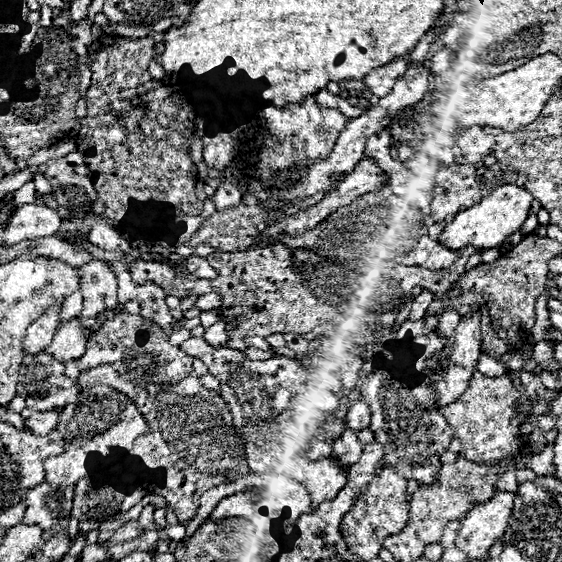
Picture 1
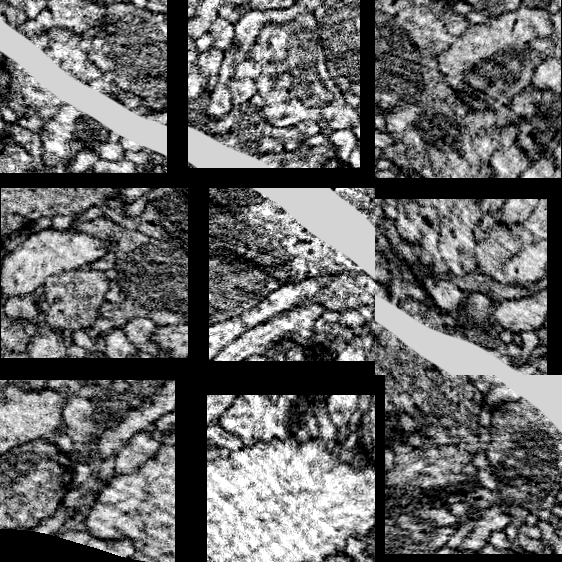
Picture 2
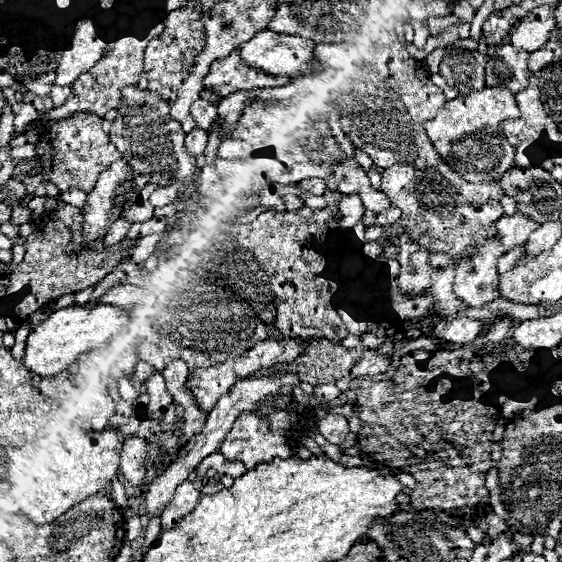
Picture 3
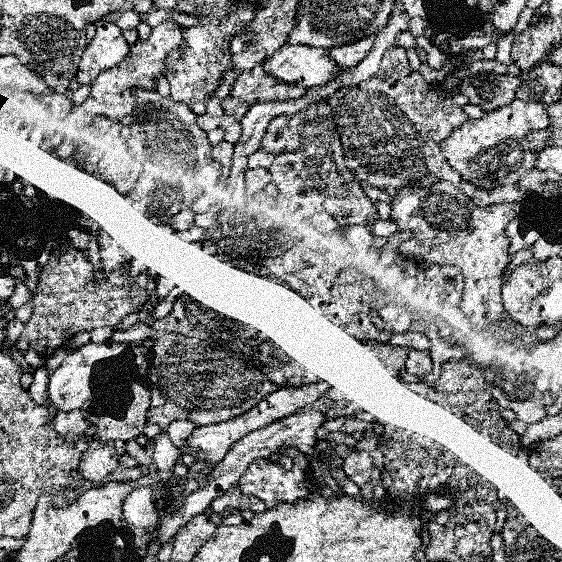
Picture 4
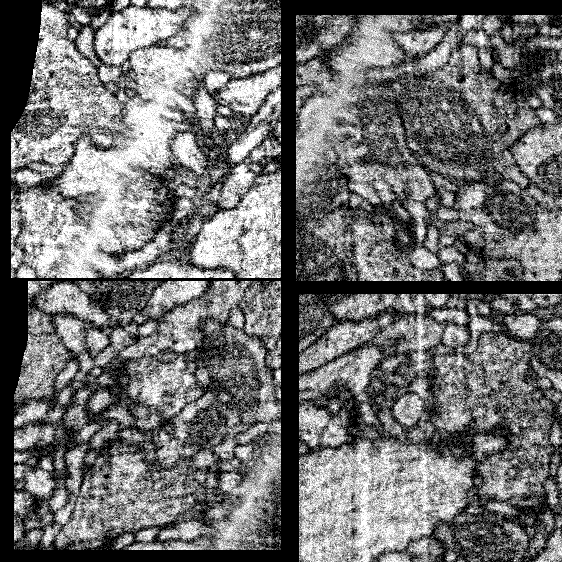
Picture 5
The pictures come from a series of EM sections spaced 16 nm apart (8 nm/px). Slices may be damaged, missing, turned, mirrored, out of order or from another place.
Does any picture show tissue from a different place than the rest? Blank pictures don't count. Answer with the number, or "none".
none

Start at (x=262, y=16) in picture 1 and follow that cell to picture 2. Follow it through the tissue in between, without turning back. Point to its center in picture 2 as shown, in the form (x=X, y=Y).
(x=227, y=528)

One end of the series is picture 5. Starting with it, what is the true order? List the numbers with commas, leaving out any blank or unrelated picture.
5, 4, 2, 3, 1

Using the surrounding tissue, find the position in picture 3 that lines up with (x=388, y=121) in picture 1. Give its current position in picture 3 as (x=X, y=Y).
(x=181, y=451)

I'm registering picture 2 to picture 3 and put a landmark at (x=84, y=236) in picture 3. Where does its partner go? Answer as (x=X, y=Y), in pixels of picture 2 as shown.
(x=43, y=161)

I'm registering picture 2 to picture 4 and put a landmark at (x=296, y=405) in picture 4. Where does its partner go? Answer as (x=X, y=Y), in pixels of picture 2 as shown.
(x=298, y=299)

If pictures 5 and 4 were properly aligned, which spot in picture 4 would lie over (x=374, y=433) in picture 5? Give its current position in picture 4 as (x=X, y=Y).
(x=329, y=490)

